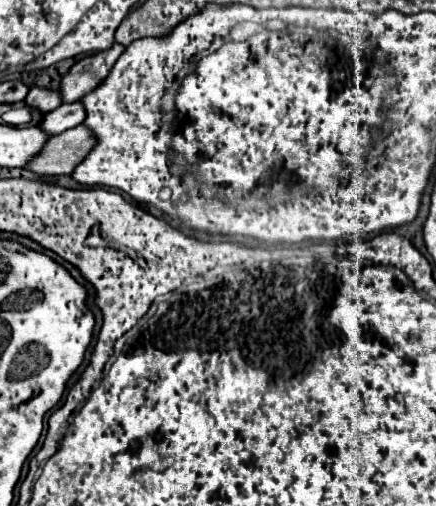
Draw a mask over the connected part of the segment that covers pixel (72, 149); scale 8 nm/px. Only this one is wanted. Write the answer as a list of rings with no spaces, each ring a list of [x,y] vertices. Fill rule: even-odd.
[[[77,126],[71,130],[65,130],[63,134],[51,136],[51,142],[47,142],[47,150],[31,162],[31,166],[25,166],[25,170],[31,170],[39,176],[57,176],[57,174],[71,174],[73,166],[83,160],[83,154],[87,154],[93,148],[93,138],[85,126]]]

